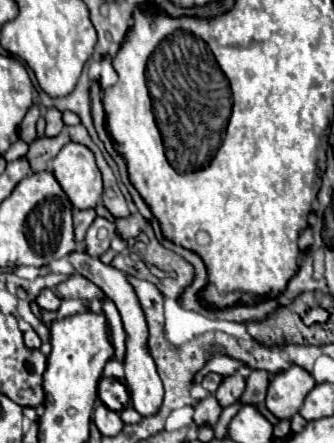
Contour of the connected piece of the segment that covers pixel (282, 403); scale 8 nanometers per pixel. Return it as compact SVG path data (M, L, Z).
M291 364L271 376L265 404L273 416L293 418L313 386L315 378L305 368Z

